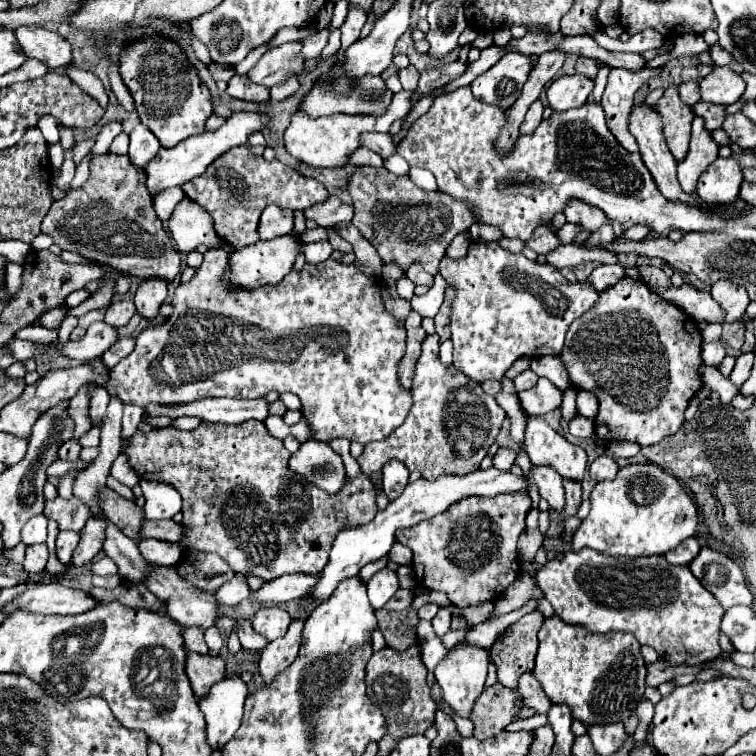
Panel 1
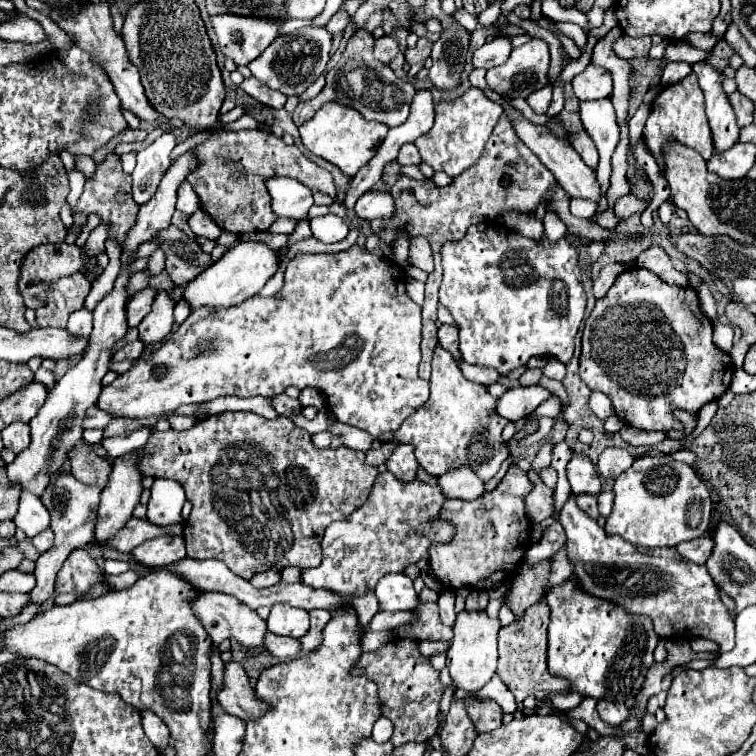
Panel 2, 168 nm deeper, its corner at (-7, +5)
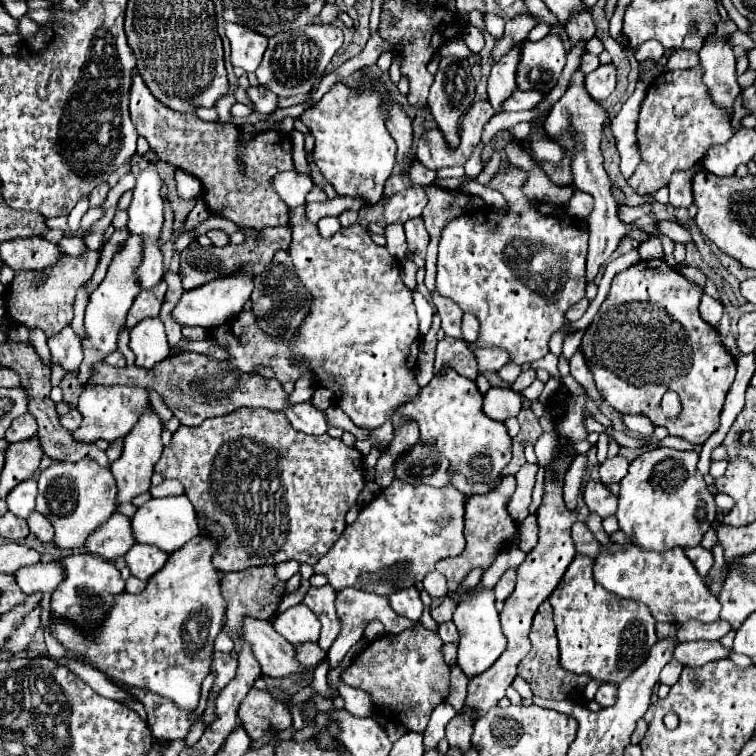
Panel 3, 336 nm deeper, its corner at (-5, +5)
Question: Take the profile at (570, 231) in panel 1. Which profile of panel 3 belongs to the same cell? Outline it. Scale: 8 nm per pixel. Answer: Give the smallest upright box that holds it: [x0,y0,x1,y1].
[619,202,651,224]

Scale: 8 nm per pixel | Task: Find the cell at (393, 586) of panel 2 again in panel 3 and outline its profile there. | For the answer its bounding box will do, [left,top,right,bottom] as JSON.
[389,588,423,622]

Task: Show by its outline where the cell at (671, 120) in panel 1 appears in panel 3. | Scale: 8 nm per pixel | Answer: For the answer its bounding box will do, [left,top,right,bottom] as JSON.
[629,66,733,194]

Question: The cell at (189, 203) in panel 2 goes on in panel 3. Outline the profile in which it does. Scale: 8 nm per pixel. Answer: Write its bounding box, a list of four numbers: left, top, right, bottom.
[175,170,201,200]

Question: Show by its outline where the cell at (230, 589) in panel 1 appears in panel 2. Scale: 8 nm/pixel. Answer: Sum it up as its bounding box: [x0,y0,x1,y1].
[249,570,279,588]

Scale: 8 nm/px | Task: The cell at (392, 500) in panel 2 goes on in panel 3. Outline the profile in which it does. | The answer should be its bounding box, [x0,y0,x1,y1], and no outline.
[313,478,467,596]

